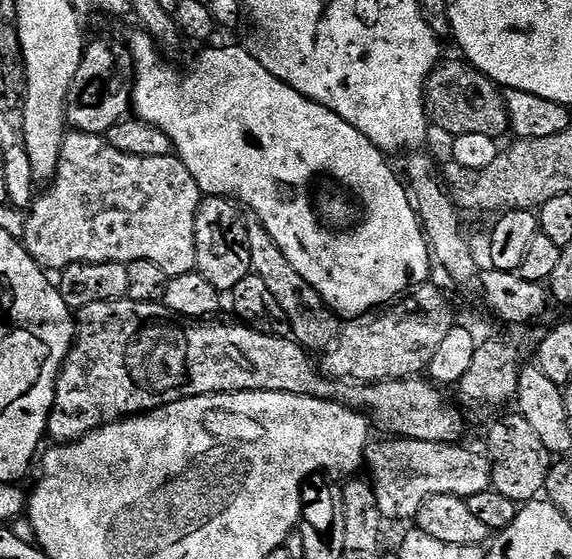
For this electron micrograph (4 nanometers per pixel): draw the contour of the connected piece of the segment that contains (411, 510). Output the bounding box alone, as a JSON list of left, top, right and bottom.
[364,437,493,520]

